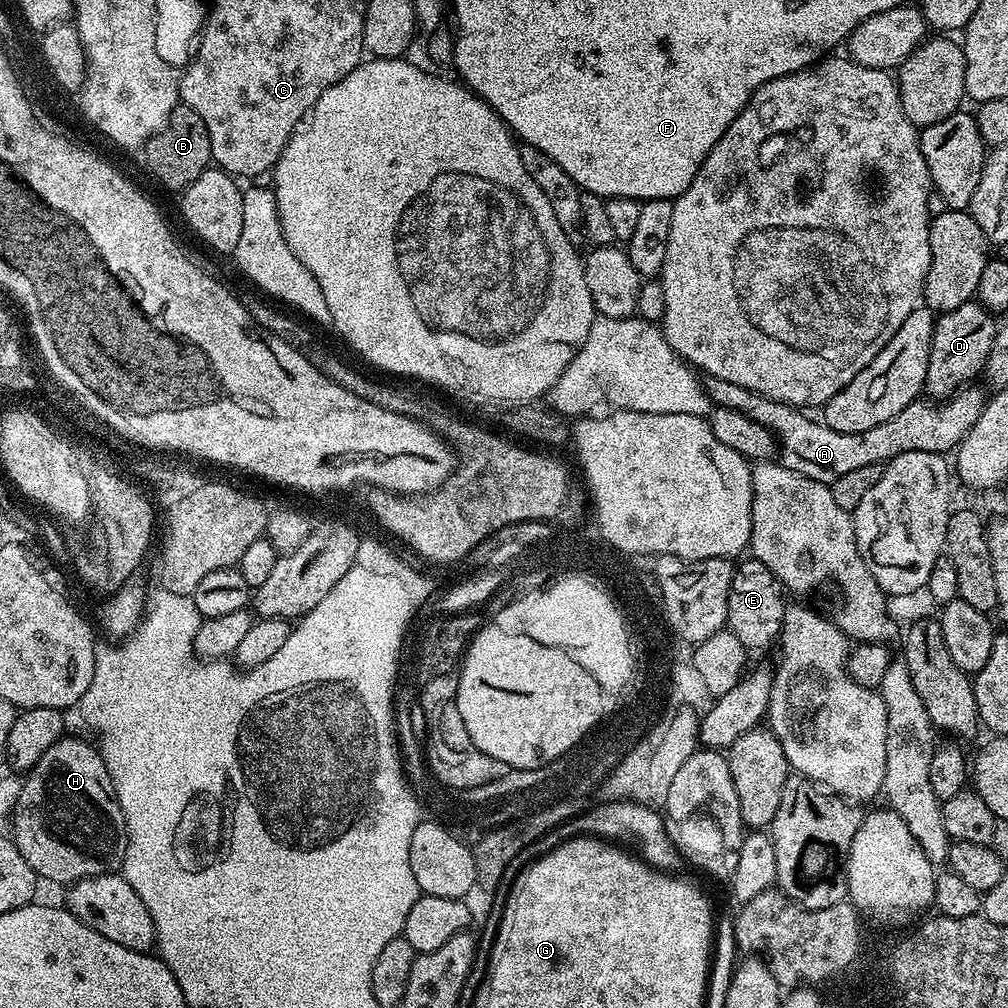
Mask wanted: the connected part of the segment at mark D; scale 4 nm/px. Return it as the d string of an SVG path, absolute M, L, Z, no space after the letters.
M979 302L958 306L958 310L942 312L936 316L934 334L930 342L930 366L926 366L924 392L932 398L953 396L961 388L971 385L975 376L984 371L994 346L997 317Z

